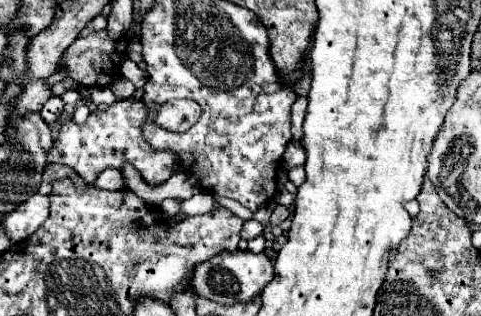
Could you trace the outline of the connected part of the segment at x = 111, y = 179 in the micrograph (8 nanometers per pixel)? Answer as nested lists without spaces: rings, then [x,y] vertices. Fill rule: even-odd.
[[[105,171],[103,177],[97,177],[95,185],[99,189],[107,189],[107,191],[121,191],[121,189],[125,189],[125,181],[123,181],[123,175],[119,171]]]

